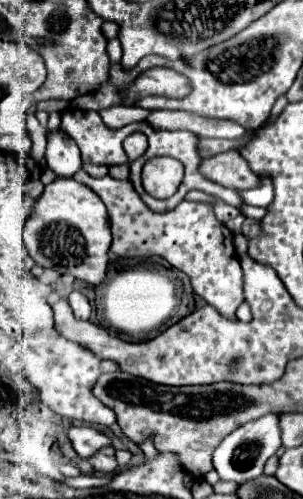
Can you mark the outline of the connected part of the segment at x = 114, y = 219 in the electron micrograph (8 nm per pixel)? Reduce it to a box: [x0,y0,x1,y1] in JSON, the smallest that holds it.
[74,170,244,318]

